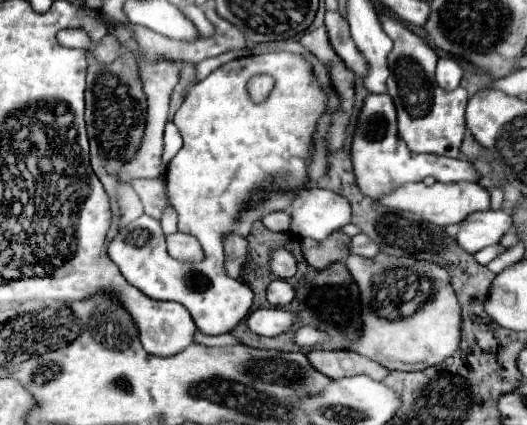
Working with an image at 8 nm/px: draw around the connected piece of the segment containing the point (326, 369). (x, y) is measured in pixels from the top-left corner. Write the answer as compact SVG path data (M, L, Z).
M310 350L306 358L318 372L332 380L356 374L366 374L372 380L382 380L388 374L384 366L352 350Z

